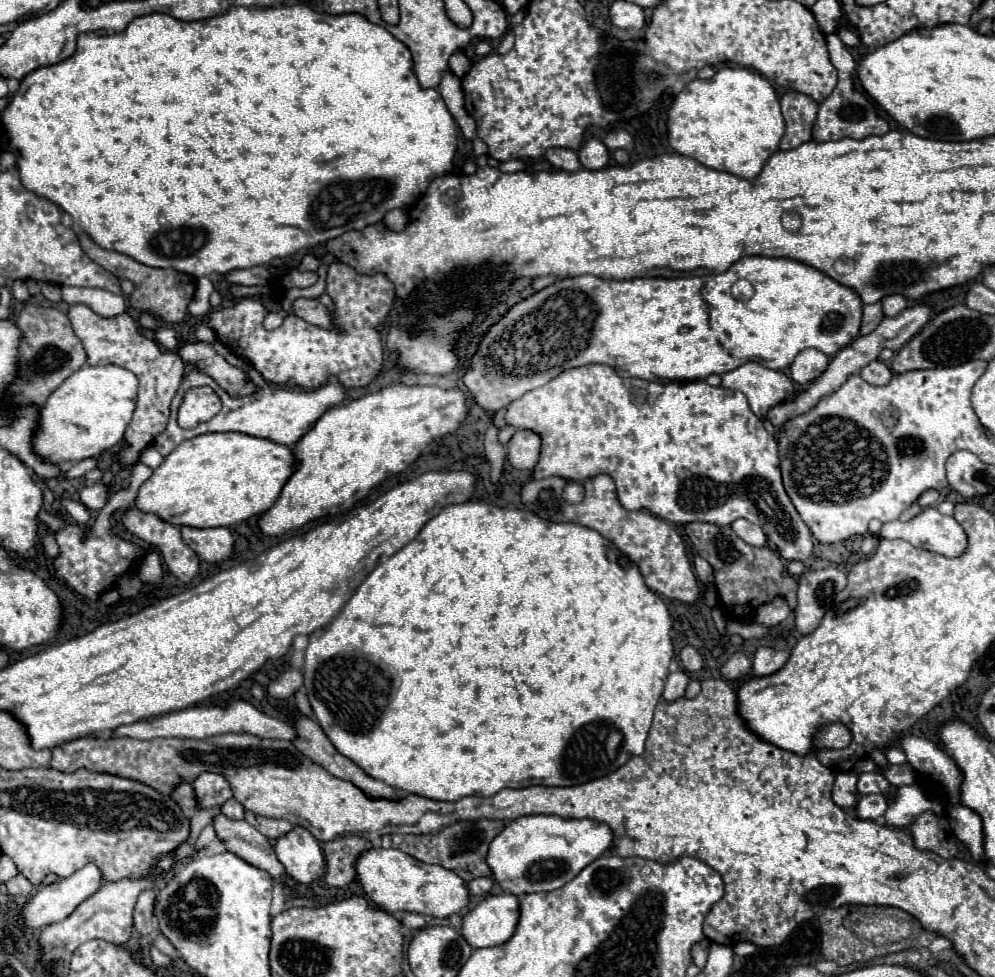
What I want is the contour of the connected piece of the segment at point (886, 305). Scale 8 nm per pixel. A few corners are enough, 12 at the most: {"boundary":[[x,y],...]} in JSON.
{"boundary":[[890,295],[882,301],[886,317],[896,317],[908,307],[904,297]]}

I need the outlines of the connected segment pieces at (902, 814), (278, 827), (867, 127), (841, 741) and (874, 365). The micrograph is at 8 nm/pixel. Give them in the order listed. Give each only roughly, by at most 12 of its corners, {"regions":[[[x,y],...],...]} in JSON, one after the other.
{"regions":[[[920,783],[900,787],[890,801],[886,821],[904,827],[940,801]],[[244,813],[252,827],[268,839],[278,839],[292,829],[286,819]],[[838,35],[828,51],[838,85],[820,105],[814,141],[890,131],[854,85],[856,63]],[[842,723],[826,725],[814,737],[816,749],[850,745]],[[872,361],[860,377],[870,385],[888,385],[892,371],[882,361]]]}

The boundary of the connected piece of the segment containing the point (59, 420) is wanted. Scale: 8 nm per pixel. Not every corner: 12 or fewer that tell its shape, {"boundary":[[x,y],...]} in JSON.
{"boundary":[[86,365],[50,393],[32,451],[52,465],[122,441],[138,379]]}

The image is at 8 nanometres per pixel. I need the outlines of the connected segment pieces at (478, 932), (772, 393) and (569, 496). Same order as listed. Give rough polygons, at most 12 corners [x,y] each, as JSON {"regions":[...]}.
{"regions":[[[486,895],[462,915],[472,949],[512,937],[518,897]],[[748,361],[722,375],[722,387],[742,391],[762,419],[794,397],[782,371]],[[568,481],[562,493],[564,501],[580,503],[584,499],[584,487]]]}

